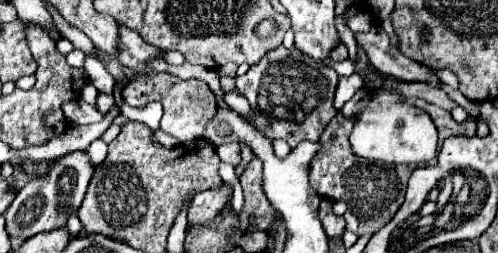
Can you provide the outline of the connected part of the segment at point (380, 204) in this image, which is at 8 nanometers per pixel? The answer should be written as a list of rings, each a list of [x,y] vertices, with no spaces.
[[[338,113],[326,131],[320,137],[320,149],[314,155],[312,167],[310,167],[310,185],[314,191],[322,197],[340,201],[344,199],[348,203],[348,211],[344,215],[346,229],[356,233],[358,237],[364,233],[376,233],[380,231],[400,209],[404,203],[406,183],[410,173],[414,171],[414,165],[388,165],[388,163],[372,163],[362,161],[360,157],[354,157],[350,153],[348,135],[354,121]]]

